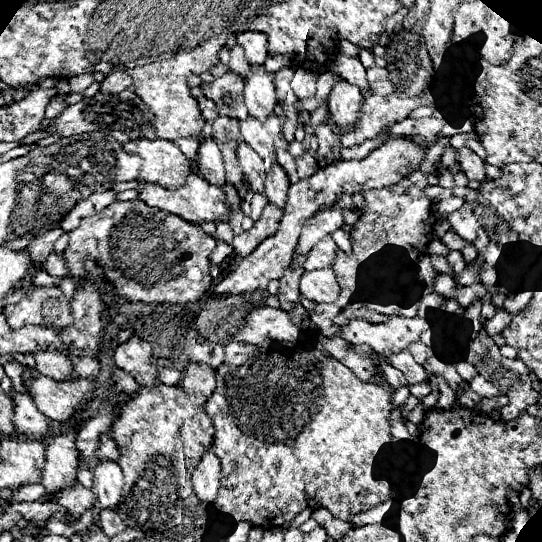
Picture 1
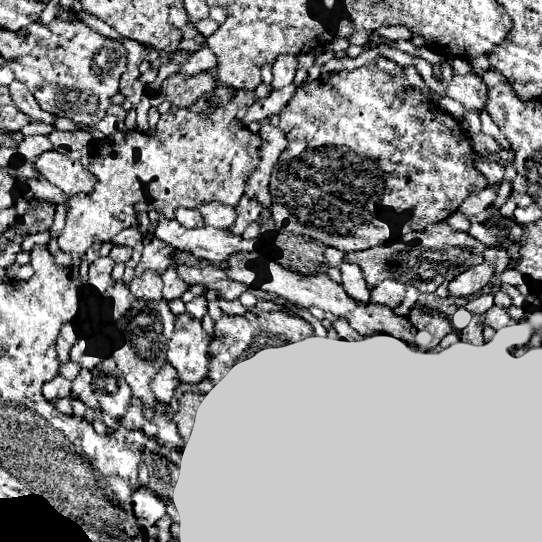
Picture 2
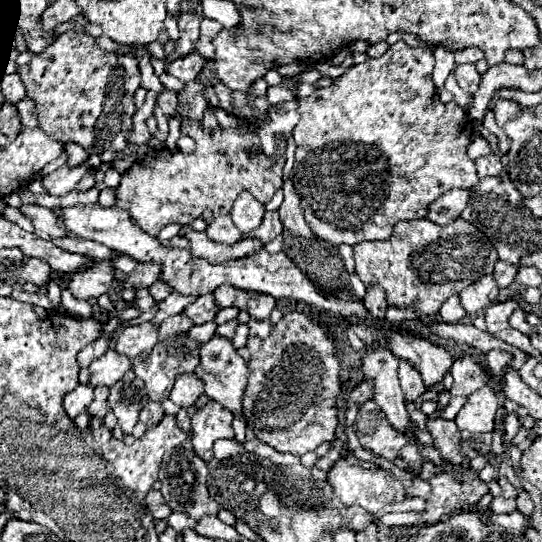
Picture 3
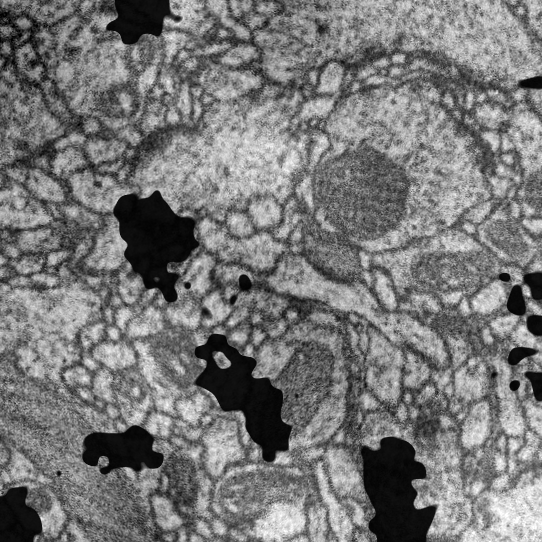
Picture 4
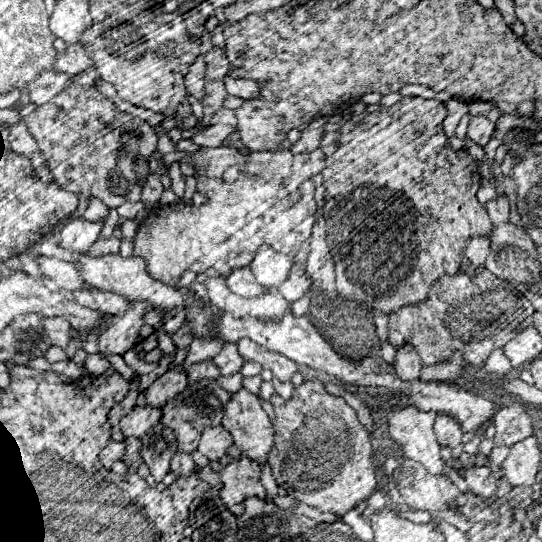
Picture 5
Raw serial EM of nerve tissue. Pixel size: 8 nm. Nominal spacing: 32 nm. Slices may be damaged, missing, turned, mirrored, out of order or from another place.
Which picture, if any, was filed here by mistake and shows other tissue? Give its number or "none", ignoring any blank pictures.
none

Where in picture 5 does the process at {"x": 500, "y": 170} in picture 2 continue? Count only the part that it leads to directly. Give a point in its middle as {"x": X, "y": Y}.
{"x": 500, "y": 211}

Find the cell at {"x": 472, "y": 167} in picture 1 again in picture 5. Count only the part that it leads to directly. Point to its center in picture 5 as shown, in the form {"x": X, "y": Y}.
{"x": 80, "y": 237}

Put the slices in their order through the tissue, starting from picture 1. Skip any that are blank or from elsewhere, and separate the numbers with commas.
1, 3, 5, 4, 2

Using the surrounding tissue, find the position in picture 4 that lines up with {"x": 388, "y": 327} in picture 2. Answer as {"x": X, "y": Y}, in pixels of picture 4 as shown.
{"x": 417, "y": 337}

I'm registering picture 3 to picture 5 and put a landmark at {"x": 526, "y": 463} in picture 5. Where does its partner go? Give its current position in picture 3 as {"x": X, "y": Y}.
{"x": 485, "y": 411}

